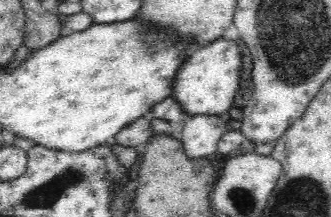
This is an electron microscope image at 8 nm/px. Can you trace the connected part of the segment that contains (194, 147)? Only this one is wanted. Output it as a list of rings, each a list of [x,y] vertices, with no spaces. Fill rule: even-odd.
[[[216,115],[190,116],[182,128],[181,141],[191,159],[212,157],[220,137],[227,131],[226,122]]]

